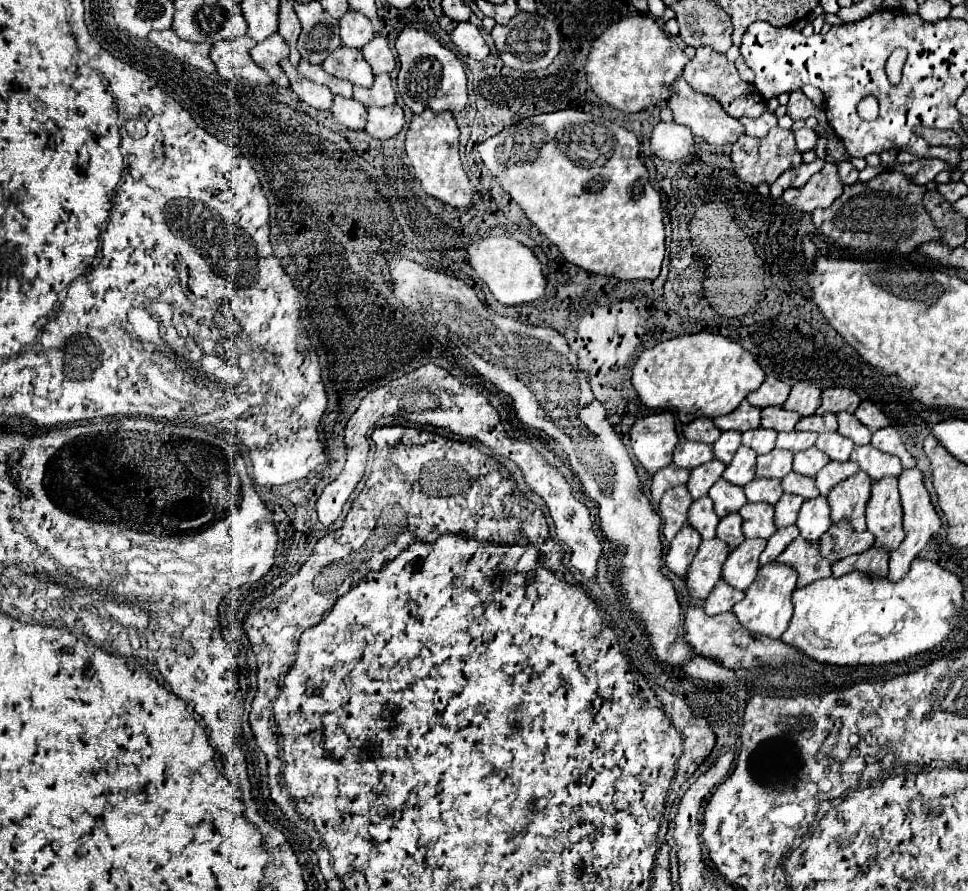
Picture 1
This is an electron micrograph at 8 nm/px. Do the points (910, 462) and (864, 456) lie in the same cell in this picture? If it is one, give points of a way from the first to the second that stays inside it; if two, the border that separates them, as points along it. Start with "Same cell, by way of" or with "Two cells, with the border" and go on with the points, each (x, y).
Two cells, with the border (871, 444), (884, 453), (898, 457), (902, 462), (903, 469)

